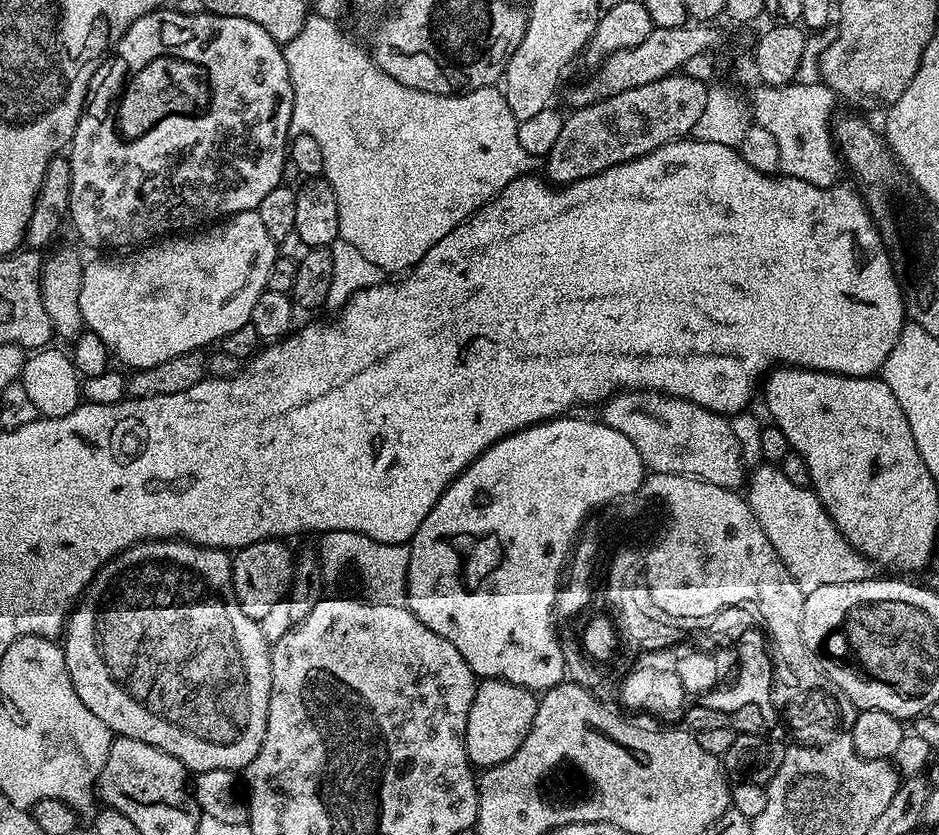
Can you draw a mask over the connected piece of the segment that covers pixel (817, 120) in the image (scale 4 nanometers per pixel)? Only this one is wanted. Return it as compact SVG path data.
M801 82L759 85L750 102L752 118L777 139L779 168L783 175L798 177L819 188L829 188L839 179L840 158L832 131L832 114L838 100L833 90L822 82Z

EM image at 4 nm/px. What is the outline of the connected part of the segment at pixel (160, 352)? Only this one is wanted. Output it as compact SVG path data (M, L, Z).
M259 211L235 212L234 215L221 219L211 226L197 231L195 234L172 234L167 238L157 239L147 246L137 247L127 254L113 255L116 256L113 260L88 260L83 265L84 277L81 282L80 308L83 323L86 325L87 331L94 332L96 337L108 347L109 353L115 359L117 356L125 364L123 367L128 370L149 368L150 366L156 366L158 362L166 362L170 358L178 358L178 354L207 349L207 344L212 344L215 340L222 339L223 336L232 336L239 328L247 329L249 327L252 311L254 310L254 302L258 302L258 298L268 286L270 270L273 269L278 255L278 249L276 248L278 248L278 242L274 238L270 238L265 224L262 223Z

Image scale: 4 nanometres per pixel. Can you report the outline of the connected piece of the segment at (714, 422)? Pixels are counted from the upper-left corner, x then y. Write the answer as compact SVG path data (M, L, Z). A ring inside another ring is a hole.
M651 390L617 391L603 401L600 410L599 419L606 426L626 434L634 442L634 450L644 459L645 469L693 476L733 490L745 483L744 448L728 425L727 415L706 410L681 396L666 396Z

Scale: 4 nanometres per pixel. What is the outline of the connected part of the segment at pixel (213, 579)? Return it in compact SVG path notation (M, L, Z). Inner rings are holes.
M145 540L131 544L113 560L106 561L88 584L88 589L76 602L62 633L62 647L66 670L70 670L70 682L78 690L78 698L116 736L125 736L146 742L182 762L189 773L230 768L243 770L260 753L262 738L266 734L266 718L270 702L270 662L272 650L260 629L260 621L246 618L238 606L232 581L232 556L222 548L203 548L186 540Z

